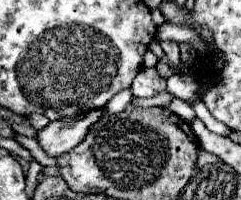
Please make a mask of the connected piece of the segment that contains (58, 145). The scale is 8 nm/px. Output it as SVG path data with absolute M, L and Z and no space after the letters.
M102 109L92 111L92 115L82 115L80 119L52 121L44 129L38 131L36 141L50 157L64 155L72 147L76 147L76 143L80 143L80 139L84 139L88 127L92 123L96 123L96 119L100 119L100 117L102 117Z

